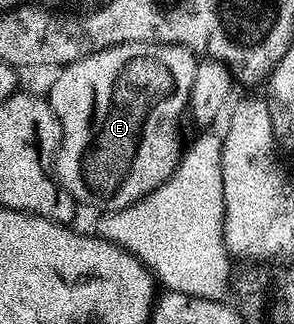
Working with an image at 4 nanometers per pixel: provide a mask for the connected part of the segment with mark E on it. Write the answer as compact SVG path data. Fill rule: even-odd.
M123 43L111 47L107 51L99 51L95 55L87 55L75 63L64 66L61 73L53 81L53 86L47 92L49 106L55 111L55 115L61 124L61 147L55 158L55 172L61 187L72 195L74 202L90 205L96 211L108 211L122 209L139 199L143 199L151 191L155 191L177 169L177 163L181 160L183 144L181 145L181 117L186 116L191 95L191 83L195 83L195 71L198 58L193 50L182 45L156 45L155 43Z

